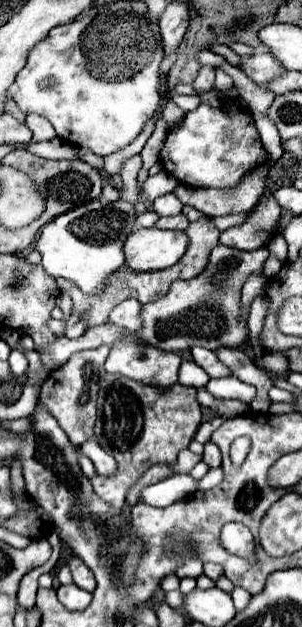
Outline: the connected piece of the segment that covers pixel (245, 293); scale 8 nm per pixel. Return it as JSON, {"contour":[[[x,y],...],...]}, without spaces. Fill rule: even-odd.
{"contour":[[[251,275],[242,288],[242,318],[247,319],[252,301],[258,295],[264,293],[266,279],[262,275]]]}

